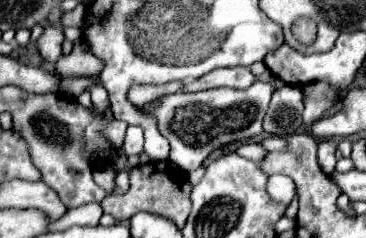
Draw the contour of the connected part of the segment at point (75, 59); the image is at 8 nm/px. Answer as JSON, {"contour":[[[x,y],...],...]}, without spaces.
{"contour":[[[75,40],[73,50],[67,56],[61,56],[55,62],[55,74],[59,78],[71,78],[71,76],[97,76],[103,70],[103,62],[95,58],[89,52],[89,46],[85,40]]]}

